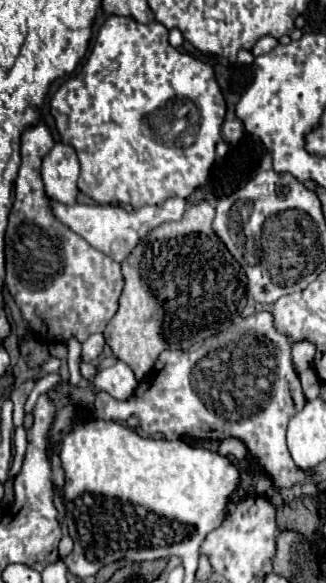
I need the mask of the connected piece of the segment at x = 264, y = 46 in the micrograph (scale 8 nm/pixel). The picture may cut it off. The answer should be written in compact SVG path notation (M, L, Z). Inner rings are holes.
M263 36L263 38L253 46L251 52L253 52L255 56L261 56L261 54L267 54L269 50L273 50L273 46L277 46L277 44L279 44L279 42L277 42L273 36Z

